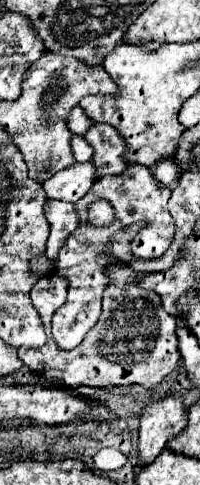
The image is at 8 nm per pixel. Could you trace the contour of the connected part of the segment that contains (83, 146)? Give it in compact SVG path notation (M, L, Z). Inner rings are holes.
M74 135L70 145L72 145L72 155L74 155L74 159L76 159L78 163L86 163L86 161L92 159L92 149L88 149L88 143L84 141L84 137Z

